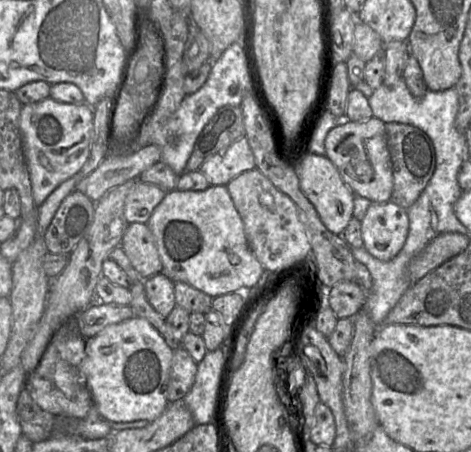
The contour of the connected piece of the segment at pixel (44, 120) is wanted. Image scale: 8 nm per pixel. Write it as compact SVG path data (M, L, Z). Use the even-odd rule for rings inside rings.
M47 98L22 106L19 127L33 200L38 209L61 183L78 174L87 162L94 139L93 108L85 102L69 104Z

